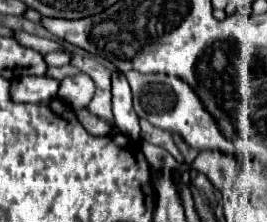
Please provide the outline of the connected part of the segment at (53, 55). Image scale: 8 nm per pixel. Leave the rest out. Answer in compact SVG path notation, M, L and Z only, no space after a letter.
M57 50L57 52L49 52L45 56L45 62L49 66L65 66L71 62L71 54L69 52L63 52L63 50Z

